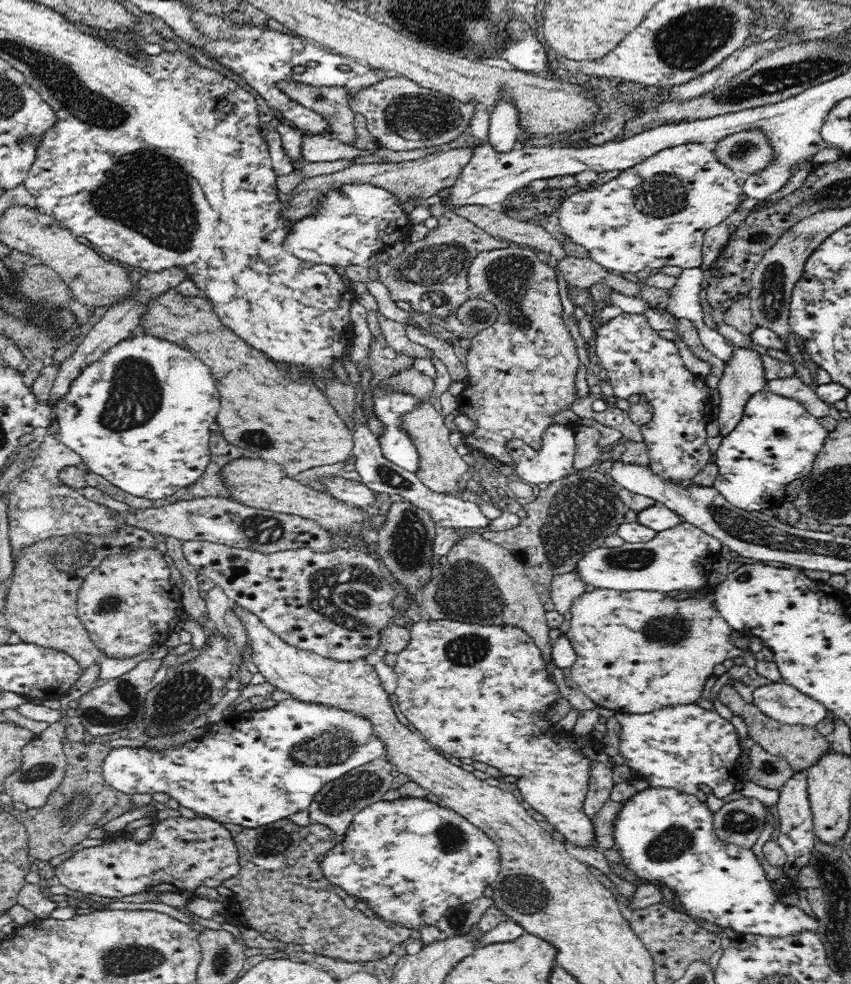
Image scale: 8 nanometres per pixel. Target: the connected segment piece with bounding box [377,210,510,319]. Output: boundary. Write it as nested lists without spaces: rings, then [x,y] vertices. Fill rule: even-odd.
[[[448,210],[438,216],[438,226],[429,230],[427,236],[416,242],[410,242],[404,251],[378,264],[379,280],[389,290],[392,300],[408,302],[420,313],[429,312],[442,319],[455,318],[456,309],[469,299],[467,274],[472,260],[482,251],[510,246],[508,241],[497,240],[486,234],[473,222]]]

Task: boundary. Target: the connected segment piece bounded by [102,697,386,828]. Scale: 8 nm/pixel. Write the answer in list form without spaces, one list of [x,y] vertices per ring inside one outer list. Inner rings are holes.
[[[290,697],[267,709],[240,713],[234,710],[219,722],[210,724],[201,737],[165,750],[111,748],[104,759],[102,774],[109,786],[124,794],[168,794],[179,806],[194,810],[198,816],[243,828],[258,828],[304,812],[324,784],[353,768],[385,758],[384,752],[386,745],[374,735],[372,723],[362,715]]]

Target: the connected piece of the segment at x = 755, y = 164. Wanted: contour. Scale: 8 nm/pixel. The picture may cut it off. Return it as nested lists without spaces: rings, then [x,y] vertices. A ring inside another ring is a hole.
[[[758,128],[729,134],[711,147],[720,164],[734,172],[756,174],[774,160],[770,139]]]

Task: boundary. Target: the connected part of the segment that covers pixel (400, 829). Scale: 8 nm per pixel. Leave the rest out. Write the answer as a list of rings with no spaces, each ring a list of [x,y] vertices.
[[[425,797],[373,802],[353,816],[340,839],[320,862],[322,876],[334,886],[346,890],[350,896],[360,898],[360,906],[370,908],[376,913],[376,919],[413,930],[419,930],[420,926],[437,925],[448,908],[481,898],[484,890],[497,880],[500,873],[498,845],[461,814]]]

